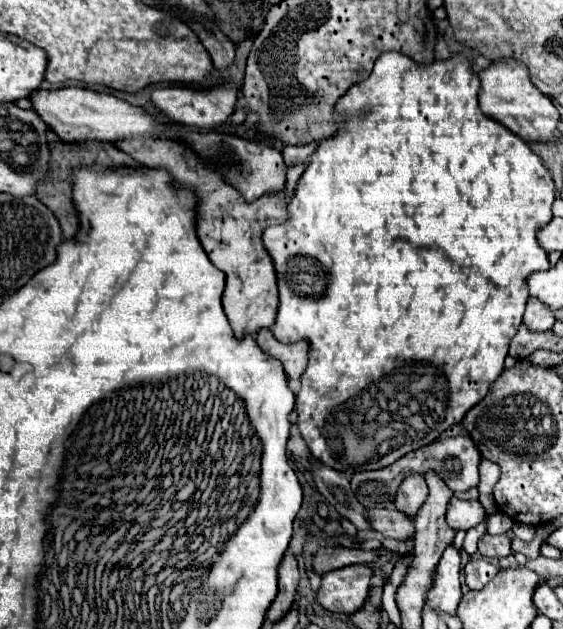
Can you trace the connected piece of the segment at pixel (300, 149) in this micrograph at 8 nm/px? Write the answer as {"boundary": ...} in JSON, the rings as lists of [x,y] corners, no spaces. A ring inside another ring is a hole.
{"boundary":[[[317,142],[305,144],[302,146],[287,145],[282,150],[282,156],[287,166],[294,166],[300,163],[306,163],[309,161],[312,154],[318,147]]]}

